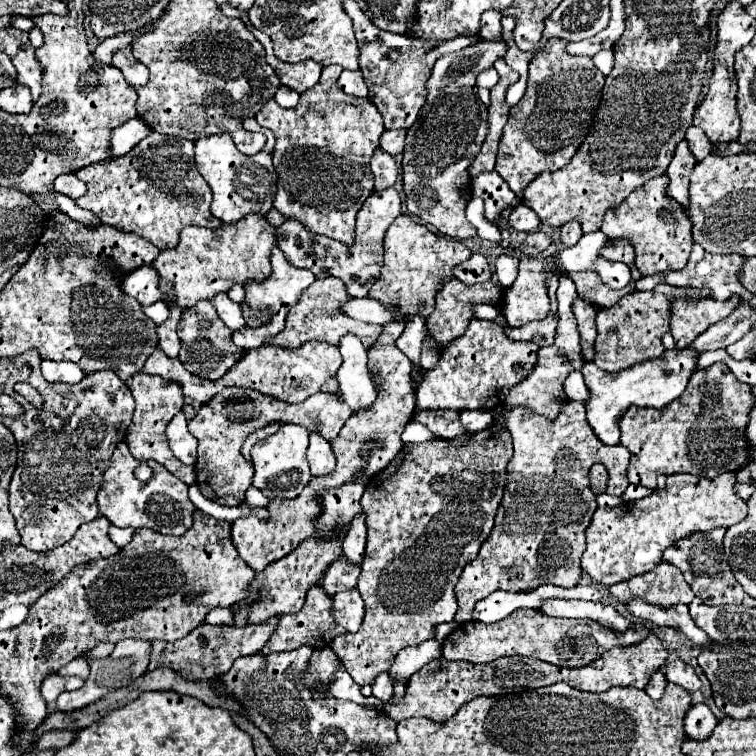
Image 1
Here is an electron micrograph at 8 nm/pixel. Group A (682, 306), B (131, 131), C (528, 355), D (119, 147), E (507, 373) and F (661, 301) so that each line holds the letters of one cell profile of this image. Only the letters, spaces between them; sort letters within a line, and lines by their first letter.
A
B D
C E
F

